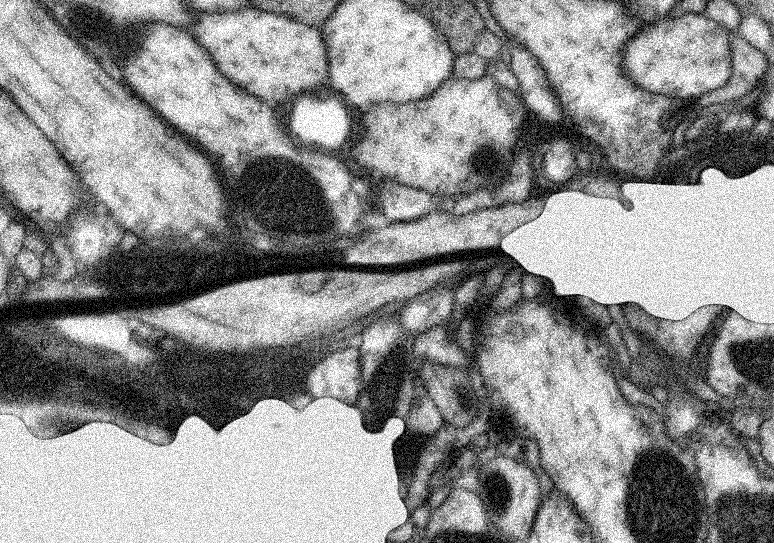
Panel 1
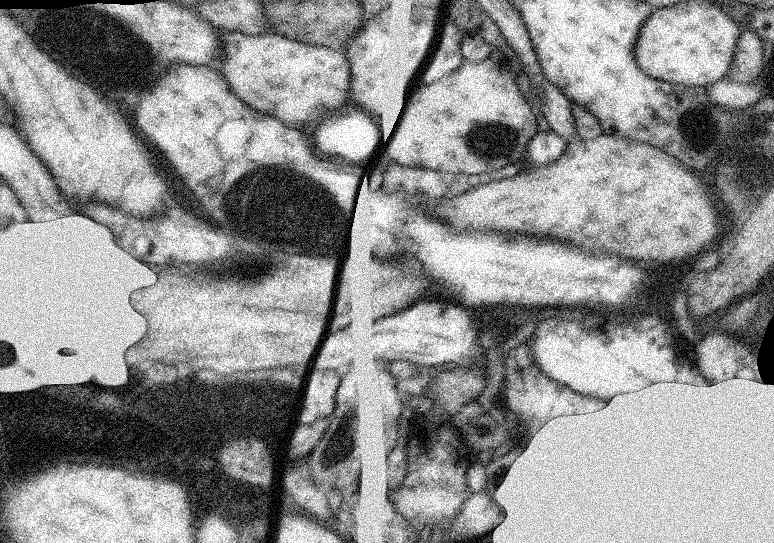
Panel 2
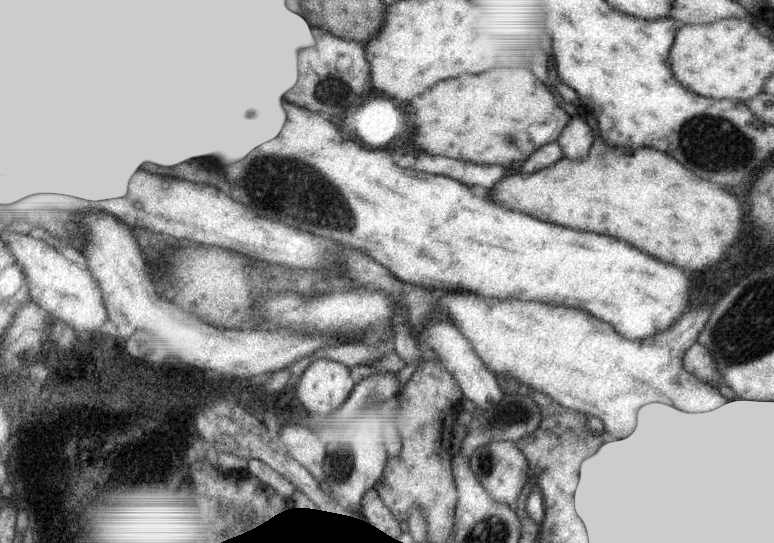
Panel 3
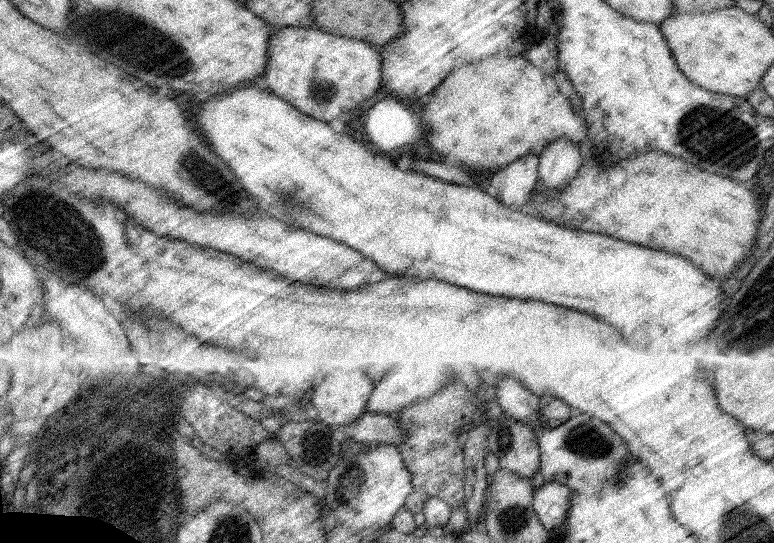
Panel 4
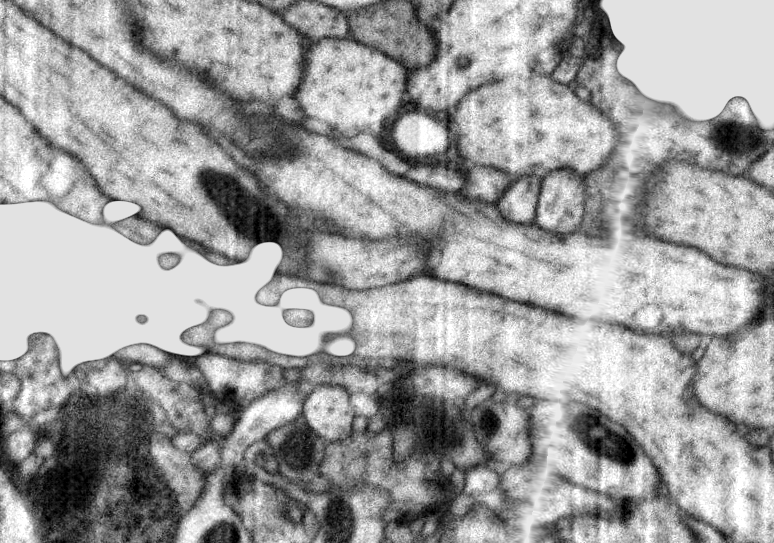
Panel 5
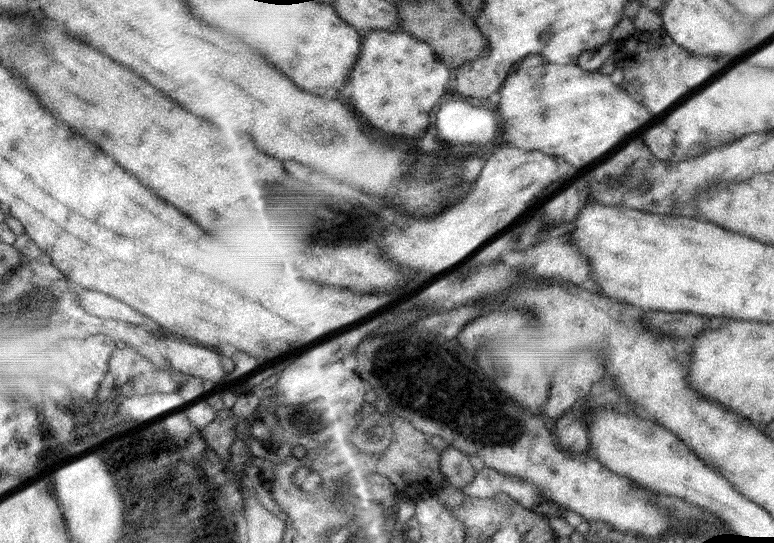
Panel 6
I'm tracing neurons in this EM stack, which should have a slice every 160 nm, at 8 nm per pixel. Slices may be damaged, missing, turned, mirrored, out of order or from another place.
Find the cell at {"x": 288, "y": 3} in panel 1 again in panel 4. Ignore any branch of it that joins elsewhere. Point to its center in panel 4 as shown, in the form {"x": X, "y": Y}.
{"x": 363, "y": 10}

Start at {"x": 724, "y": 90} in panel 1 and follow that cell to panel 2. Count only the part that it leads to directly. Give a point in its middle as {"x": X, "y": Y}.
{"x": 746, "y": 62}

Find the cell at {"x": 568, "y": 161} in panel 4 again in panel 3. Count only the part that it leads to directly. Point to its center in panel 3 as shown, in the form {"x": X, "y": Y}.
{"x": 575, "y": 142}

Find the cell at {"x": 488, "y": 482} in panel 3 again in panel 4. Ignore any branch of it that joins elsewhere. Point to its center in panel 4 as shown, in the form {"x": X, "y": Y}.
{"x": 515, "y": 447}

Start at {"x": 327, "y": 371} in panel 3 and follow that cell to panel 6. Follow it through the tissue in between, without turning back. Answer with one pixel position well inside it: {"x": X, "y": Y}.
{"x": 344, "y": 390}

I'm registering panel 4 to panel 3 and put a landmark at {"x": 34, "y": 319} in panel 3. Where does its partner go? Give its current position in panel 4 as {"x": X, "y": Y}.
{"x": 38, "y": 330}

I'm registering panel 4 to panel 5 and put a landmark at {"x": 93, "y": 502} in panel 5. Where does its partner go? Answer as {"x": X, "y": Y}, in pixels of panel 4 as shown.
{"x": 96, "y": 498}

